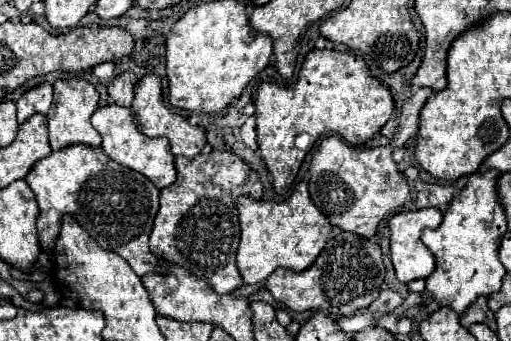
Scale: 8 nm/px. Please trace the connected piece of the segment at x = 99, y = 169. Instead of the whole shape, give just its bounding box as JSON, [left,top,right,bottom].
[24,144,158,276]

